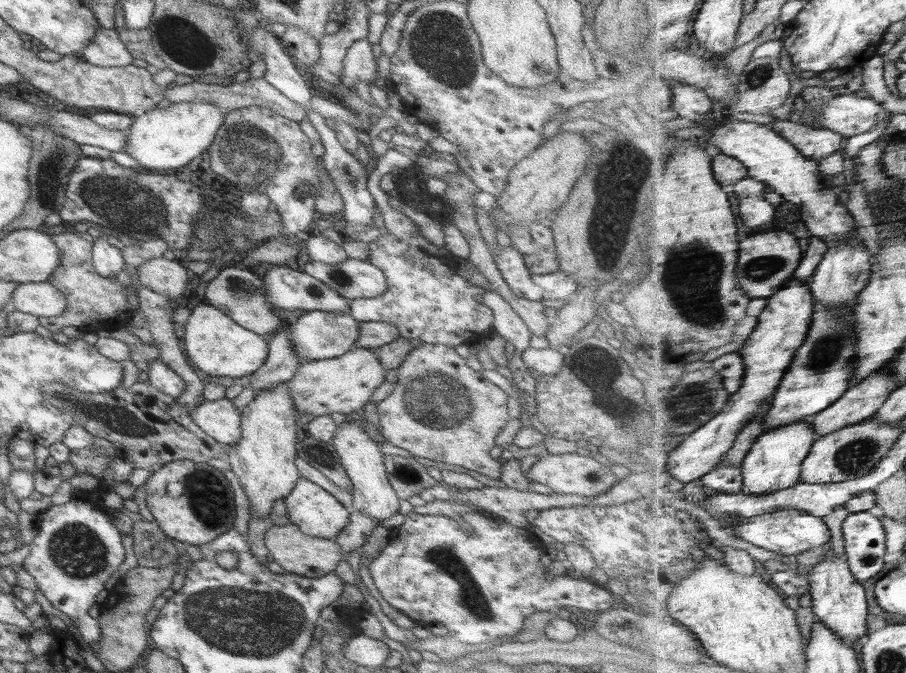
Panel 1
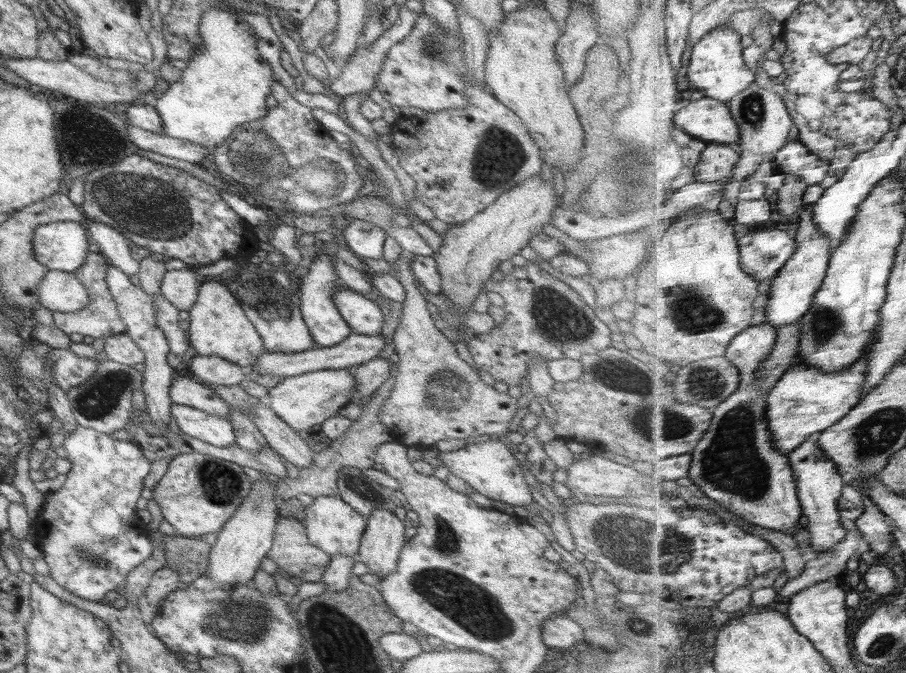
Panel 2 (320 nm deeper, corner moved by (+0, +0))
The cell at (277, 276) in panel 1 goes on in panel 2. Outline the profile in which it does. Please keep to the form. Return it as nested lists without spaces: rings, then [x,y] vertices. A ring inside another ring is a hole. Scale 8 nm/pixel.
[[[336,287],[332,301],[341,318],[351,329],[351,333],[363,336],[380,334],[383,315],[379,306],[373,302],[373,297],[361,295],[344,287]]]

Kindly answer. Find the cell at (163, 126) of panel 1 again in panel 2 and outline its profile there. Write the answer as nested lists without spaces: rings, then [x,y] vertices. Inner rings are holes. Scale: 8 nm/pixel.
[[[218,7],[208,8],[200,16],[198,31],[202,40],[201,46],[188,58],[181,78],[169,84],[153,108],[161,120],[161,133],[165,136],[197,144],[211,151],[218,143],[236,136],[241,131],[241,125],[265,117],[265,98],[269,95],[271,83],[276,83],[276,80],[271,73],[271,67],[255,48],[253,31],[238,11],[231,13]]]

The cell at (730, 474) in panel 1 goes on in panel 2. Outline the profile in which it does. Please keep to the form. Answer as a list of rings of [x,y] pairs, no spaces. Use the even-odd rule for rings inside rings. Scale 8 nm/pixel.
[[[771,323],[751,325],[737,335],[729,345],[725,357],[739,370],[738,389],[726,400],[713,408],[713,418],[709,430],[692,452],[692,465],[687,485],[699,487],[703,493],[716,500],[741,519],[765,528],[792,535],[800,529],[804,509],[798,496],[796,476],[790,458],[781,449],[776,449],[772,439],[772,430],[768,423],[768,394],[760,391],[759,371],[776,347],[779,328]]]

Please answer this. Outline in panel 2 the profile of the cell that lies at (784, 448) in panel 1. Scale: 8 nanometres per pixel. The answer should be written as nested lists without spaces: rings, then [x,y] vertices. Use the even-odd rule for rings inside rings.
[[[868,352],[861,356],[861,360],[857,360],[857,364],[853,364],[845,372],[835,372],[835,374],[821,372],[819,368],[809,366],[809,364],[796,363],[789,368],[781,380],[768,392],[767,416],[776,449],[781,449],[787,455],[801,446],[810,436],[822,433],[848,415],[861,402],[865,383],[868,382],[867,358]]]

